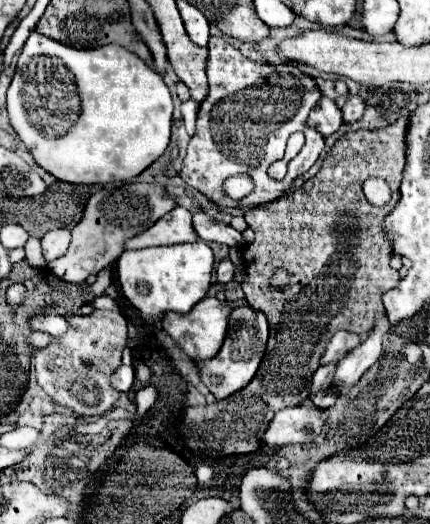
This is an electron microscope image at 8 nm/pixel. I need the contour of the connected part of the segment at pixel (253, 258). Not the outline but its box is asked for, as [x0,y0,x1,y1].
[181,116,409,456]

